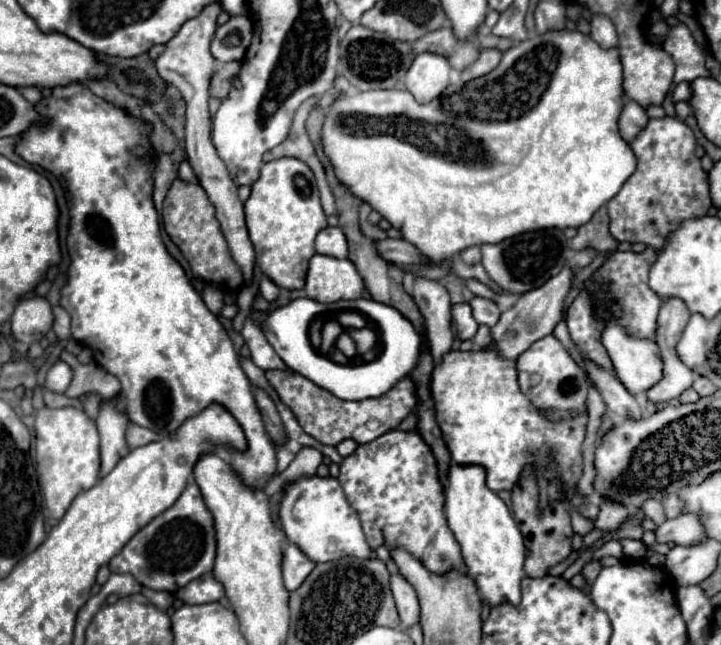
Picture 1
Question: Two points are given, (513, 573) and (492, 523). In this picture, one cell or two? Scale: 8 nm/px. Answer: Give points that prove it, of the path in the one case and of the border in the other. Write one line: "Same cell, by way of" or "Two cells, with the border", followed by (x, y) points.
Same cell, by way of (514, 572)

